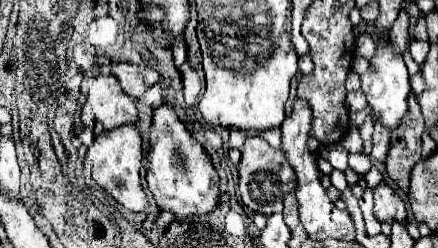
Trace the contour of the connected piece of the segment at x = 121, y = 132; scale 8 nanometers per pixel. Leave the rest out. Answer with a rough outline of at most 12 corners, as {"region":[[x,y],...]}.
{"region":[[133,124],[95,138],[93,180],[131,212],[147,208]]}

